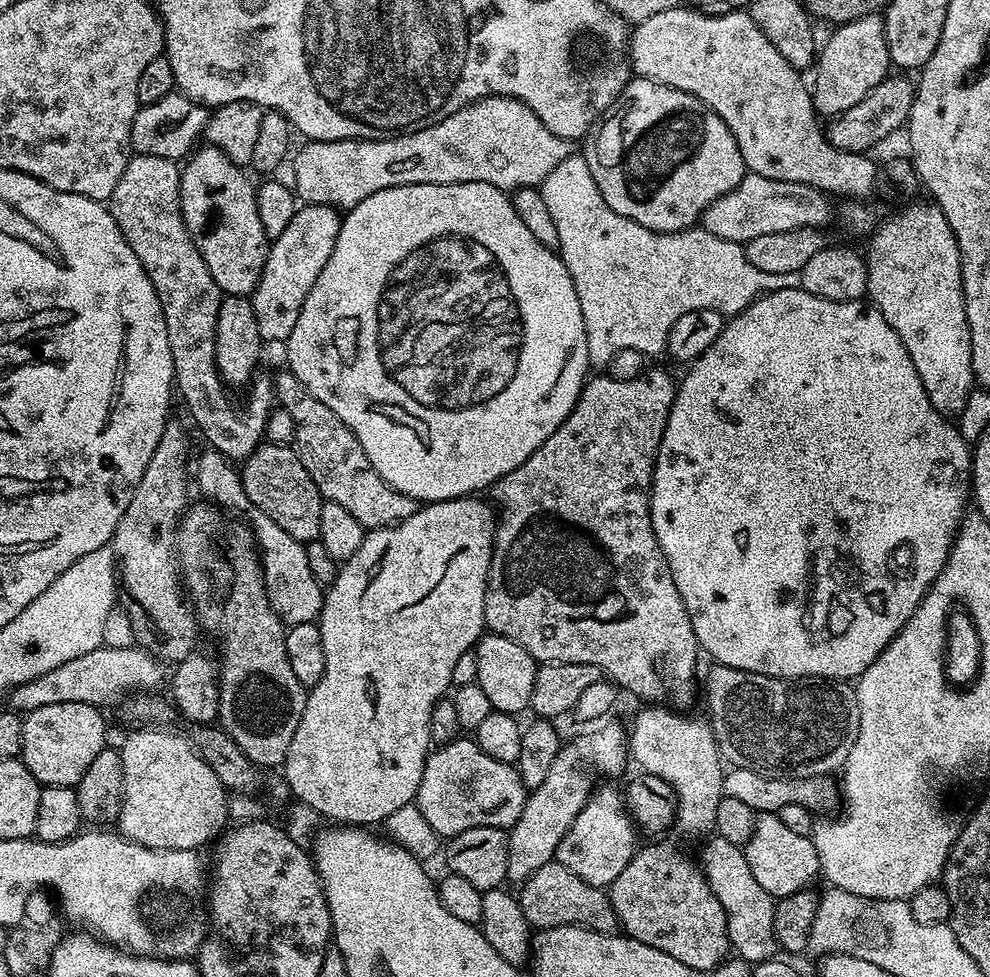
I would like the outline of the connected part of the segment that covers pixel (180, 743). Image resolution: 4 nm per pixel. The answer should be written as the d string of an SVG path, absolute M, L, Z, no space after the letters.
M148 726L143 730L145 732L132 732L124 740L124 745L119 745L118 751L121 758L121 778L123 784L120 792L120 815L118 817L118 831L121 836L127 840L133 840L135 844L141 844L147 848L165 848L166 850L200 850L203 844L211 845L225 831L226 825L229 823L228 801L229 793L224 788L222 782L218 780L217 774L207 765L191 743L187 739L180 737L176 732L166 732L170 730L161 730L156 726Z

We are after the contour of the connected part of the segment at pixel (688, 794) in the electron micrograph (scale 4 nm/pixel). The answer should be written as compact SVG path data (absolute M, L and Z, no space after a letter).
M644 706L632 720L628 733L628 755L631 763L637 764L641 773L662 778L674 790L676 795L675 831L684 836L704 838L715 829L718 816L718 802L724 797L725 761L716 749L716 739L712 733L711 723L703 715L684 716L683 711L673 710L668 706Z

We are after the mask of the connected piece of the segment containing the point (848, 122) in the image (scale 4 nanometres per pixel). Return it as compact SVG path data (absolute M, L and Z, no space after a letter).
M890 74L882 82L878 82L878 86L874 86L874 90L870 90L870 94L862 98L862 102L850 106L850 110L846 110L841 116L829 119L826 124L829 143L847 152L867 153L872 150L868 148L882 143L887 136L894 135L899 128L901 131L907 125L910 106L916 97L913 81L911 79L908 81L904 76L907 75Z

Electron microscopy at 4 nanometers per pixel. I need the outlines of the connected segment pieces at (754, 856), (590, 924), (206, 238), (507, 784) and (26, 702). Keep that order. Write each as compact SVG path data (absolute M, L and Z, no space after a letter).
M762 812L757 815L754 834L743 845L744 857L754 874L754 882L759 891L769 892L772 898L792 896L809 887L812 879L820 876L818 850L814 850L811 836L791 832L782 818L774 812Z
M553 862L542 866L542 870L534 870L531 878L523 881L519 888L518 899L522 906L522 914L526 914L533 929L543 930L579 924L582 928L593 928L595 932L612 934L620 928L607 891L586 883L582 878L578 878L578 874L570 874L570 870L566 870L566 866L561 864Z
M211 146L193 151L183 161L180 169L180 209L186 222L186 230L198 246L198 254L202 254L202 262L206 262L206 270L210 270L210 278L220 287L224 296L251 297L258 282L262 278L262 270L266 266L266 258L270 247L270 239L262 228L258 218L256 188L244 177L245 169L232 163Z
M457 738L449 744L439 745L429 751L422 782L416 791L415 805L422 810L422 818L434 826L442 838L462 834L472 827L498 827L511 829L522 814L526 789L520 773L506 762L482 754L475 739Z
M105 646L90 650L90 654L82 654L82 658L70 658L70 662L62 662L54 670L49 670L38 678L25 684L17 684L10 693L11 707L17 713L27 714L42 706L54 706L54 702L82 702L83 704L116 704L123 696L148 694L160 683L165 683L165 665L149 654L145 648L131 647L112 649Z

